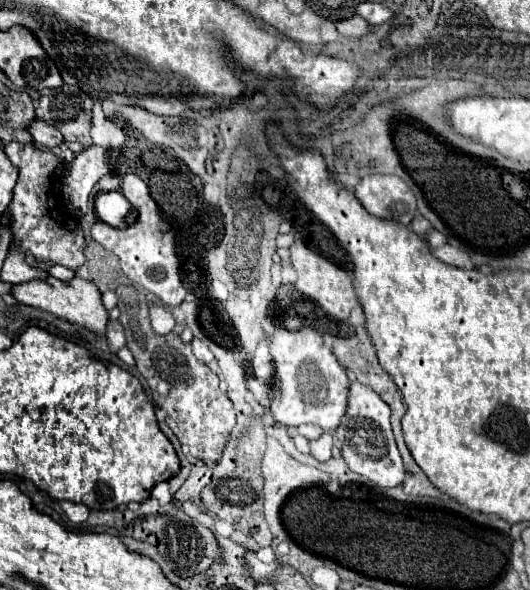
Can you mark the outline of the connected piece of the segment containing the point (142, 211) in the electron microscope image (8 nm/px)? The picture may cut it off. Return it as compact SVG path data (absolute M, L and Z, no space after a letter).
M125 174L121 190L123 190L123 196L127 196L137 206L137 216L133 216L123 230L117 230L105 224L103 220L97 220L91 228L91 236L99 244L103 244L107 250L119 256L121 268L131 282L153 292L165 306L179 306L187 290L181 282L181 263L177 254L175 231L171 230L171 226L161 218L161 212L155 200L151 198L147 184L137 174Z

